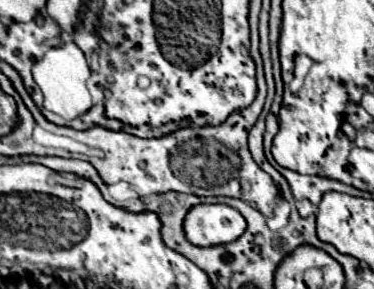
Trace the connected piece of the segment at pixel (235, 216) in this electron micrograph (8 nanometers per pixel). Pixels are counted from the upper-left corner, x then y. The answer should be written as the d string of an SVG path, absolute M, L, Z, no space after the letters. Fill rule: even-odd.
M195 205L183 219L183 231L189 243L197 247L225 245L239 239L245 231L243 215L229 205Z

